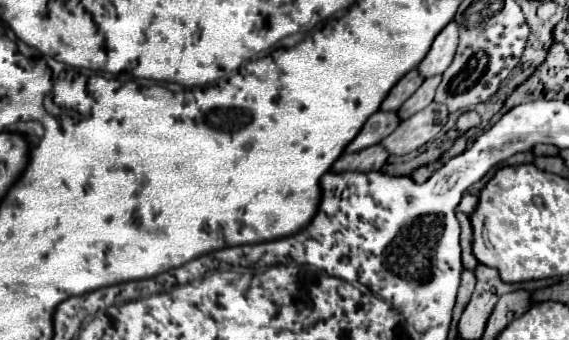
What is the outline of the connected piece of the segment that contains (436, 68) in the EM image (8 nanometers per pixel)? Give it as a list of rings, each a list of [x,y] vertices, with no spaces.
[[[451,21],[435,37],[429,53],[425,55],[425,59],[417,67],[419,73],[423,77],[431,77],[431,75],[443,73],[451,65],[451,61],[455,57],[457,43],[459,43],[459,29],[457,29],[457,23]]]

